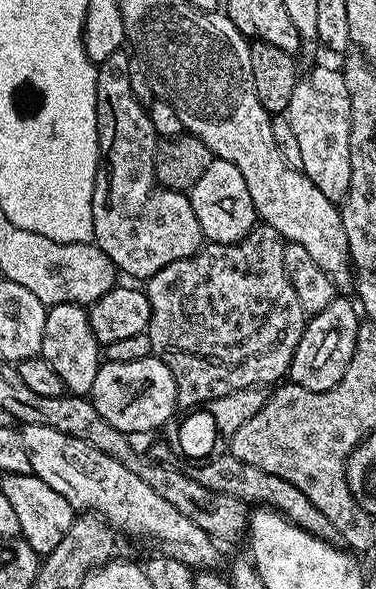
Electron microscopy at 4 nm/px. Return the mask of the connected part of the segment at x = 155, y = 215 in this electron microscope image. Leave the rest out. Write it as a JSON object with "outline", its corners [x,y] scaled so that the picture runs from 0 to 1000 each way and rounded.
{"outline":[[[314,85],[298,90],[282,104],[258,109],[255,199],[261,200],[261,292],[255,294],[255,314],[245,328],[247,411],[301,443],[306,455],[311,455],[322,465],[327,460],[330,465],[348,467],[348,470],[356,472],[348,475],[386,477],[407,470],[415,463],[426,463],[426,457],[436,457],[436,450],[457,450],[457,443],[479,443],[489,436],[511,436],[521,428],[535,426],[543,418],[543,407],[537,390],[532,389],[532,375],[521,375],[521,362],[511,362],[503,329],[481,324],[444,324],[441,319],[428,314],[407,314],[410,317],[399,317],[399,311],[404,312],[404,297],[394,289],[394,260],[407,258],[415,248],[415,231],[404,219],[396,187],[391,187],[380,177],[370,175],[364,165],[351,158],[351,144],[346,143],[346,122],[351,119],[351,109],[346,109],[348,95],[343,92],[335,95],[332,90],[332,85]]]}

